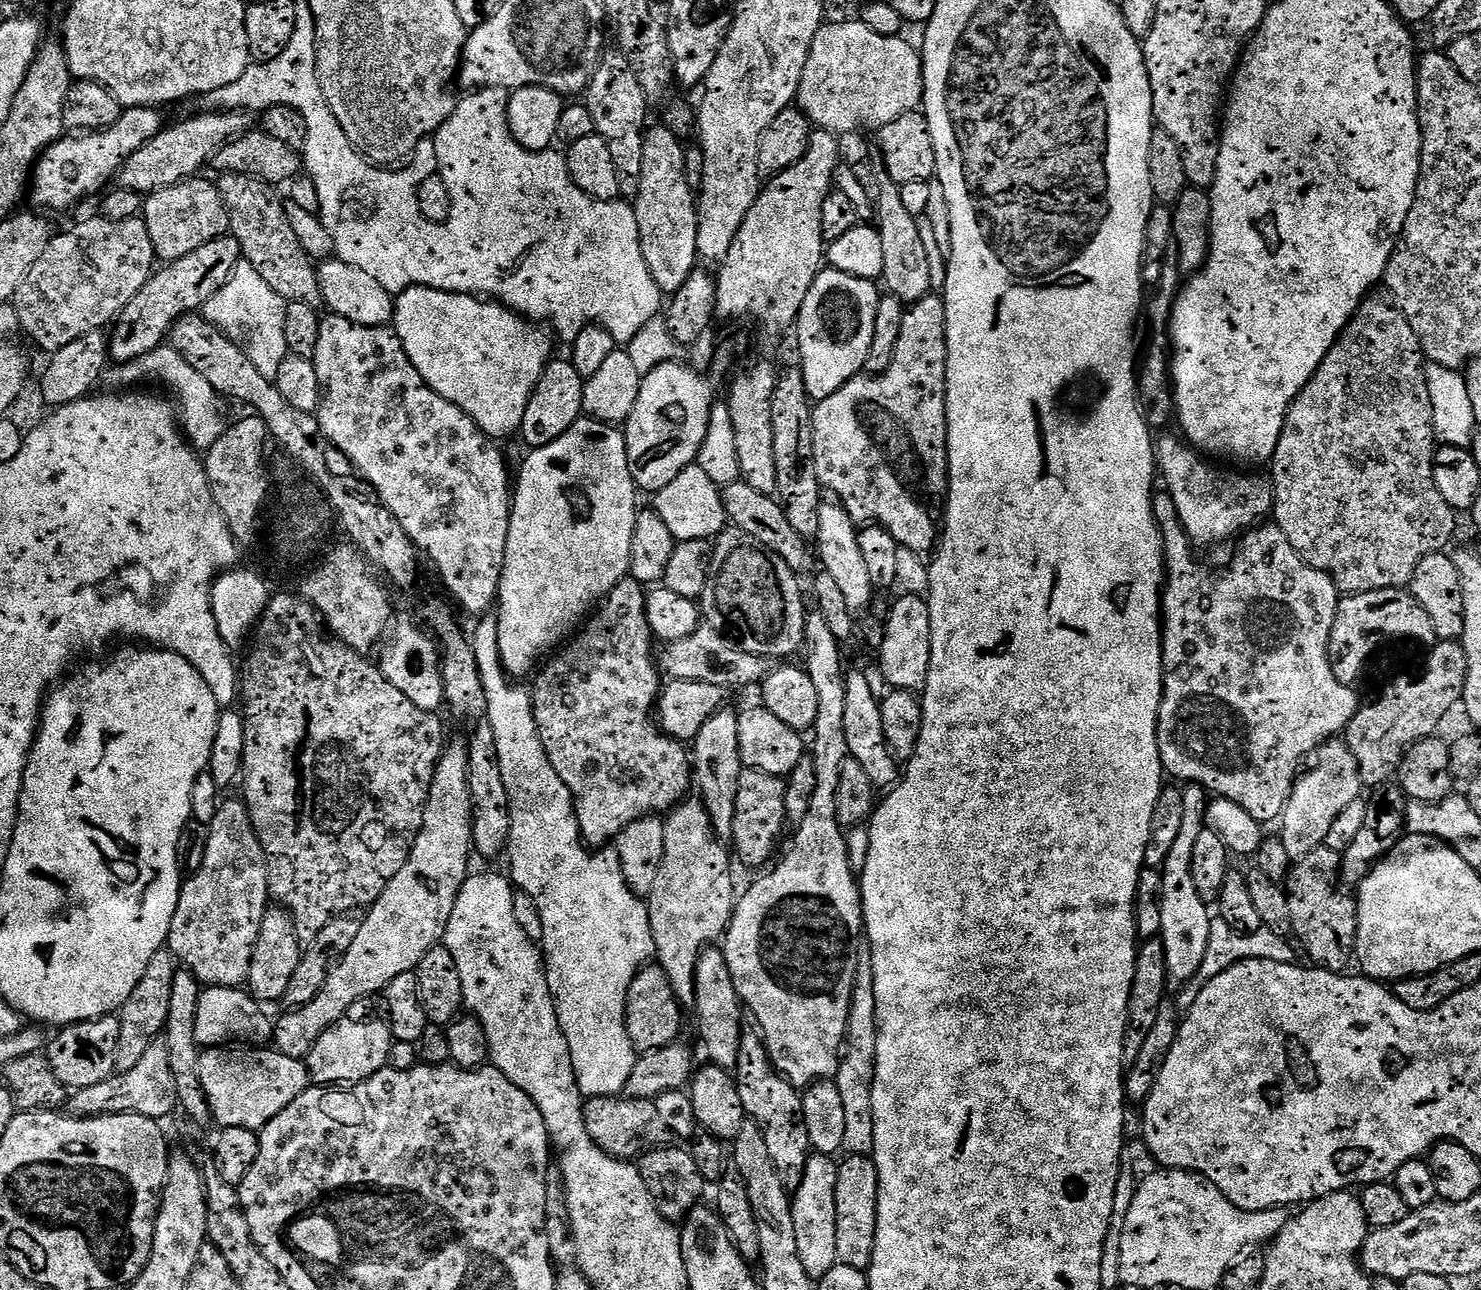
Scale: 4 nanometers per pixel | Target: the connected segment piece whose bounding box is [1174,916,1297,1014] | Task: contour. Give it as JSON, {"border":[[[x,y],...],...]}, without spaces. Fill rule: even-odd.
{"border":[[[1215,917],[1210,928],[1210,938],[1207,939],[1205,957],[1202,958],[1202,965],[1196,971],[1195,977],[1181,985],[1177,998],[1174,998],[1176,1011],[1181,1014],[1191,1013],[1194,1004],[1200,1000],[1200,996],[1209,984],[1222,976],[1230,968],[1237,967],[1242,961],[1264,960],[1278,962],[1281,966],[1292,966],[1297,963],[1296,952],[1290,946],[1289,939],[1282,937],[1268,927],[1261,925],[1261,928],[1251,932],[1249,935],[1242,935],[1240,931],[1226,925],[1224,919]]]}

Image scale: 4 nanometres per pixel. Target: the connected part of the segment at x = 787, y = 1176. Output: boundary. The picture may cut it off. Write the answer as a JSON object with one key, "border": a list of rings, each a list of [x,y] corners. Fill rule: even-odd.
{"border":[[[746,1030],[742,1034],[742,1046],[738,1046],[738,1062],[734,1069],[738,1094],[747,1119],[752,1120],[762,1130],[771,1160],[778,1170],[778,1179],[790,1194],[802,1186],[802,1176],[806,1174],[806,1162],[813,1155],[806,1122],[802,1114],[803,1095],[772,1064],[772,1058],[764,1045],[759,1031]]]}

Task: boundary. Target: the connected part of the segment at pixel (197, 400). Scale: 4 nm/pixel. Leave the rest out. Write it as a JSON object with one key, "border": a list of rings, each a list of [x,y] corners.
{"border":[[[161,346],[142,358],[131,360],[129,364],[119,365],[115,370],[116,380],[120,384],[136,384],[139,380],[152,380],[155,376],[160,380],[168,379],[174,387],[180,388],[178,416],[192,447],[197,450],[207,450],[210,446],[214,446],[214,442],[218,442],[222,431],[219,404],[221,401],[218,399],[218,393],[208,385],[206,378],[202,378],[202,374],[194,370],[194,366],[190,366],[190,362],[186,362],[186,358],[182,358],[182,354],[178,354],[178,350],[170,346]]]}

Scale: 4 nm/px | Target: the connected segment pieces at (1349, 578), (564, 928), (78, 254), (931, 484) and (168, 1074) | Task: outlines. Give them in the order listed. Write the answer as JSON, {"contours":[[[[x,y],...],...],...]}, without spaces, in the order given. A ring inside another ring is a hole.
{"contours":[[[[1376,290],[1364,297],[1362,303],[1358,306],[1358,310],[1352,315],[1348,325],[1340,332],[1340,337],[1334,342],[1334,346],[1326,354],[1326,358],[1318,366],[1318,370],[1310,378],[1310,382],[1306,382],[1306,386],[1294,398],[1294,402],[1290,406],[1290,410],[1284,419],[1284,433],[1282,438],[1278,438],[1278,446],[1276,453],[1271,458],[1270,479],[1272,482],[1272,498],[1274,501],[1274,523],[1280,527],[1282,534],[1286,534],[1286,542],[1290,542],[1290,546],[1294,546],[1294,550],[1302,557],[1311,568],[1324,572],[1336,584],[1336,591],[1341,594],[1351,594],[1353,592],[1369,592],[1370,590],[1390,590],[1391,588],[1407,589],[1411,585],[1414,578],[1414,570],[1418,570],[1418,562],[1422,562],[1422,558],[1426,558],[1435,552],[1445,551],[1452,540],[1452,535],[1456,532],[1457,513],[1448,505],[1446,498],[1442,498],[1442,494],[1438,494],[1438,486],[1434,486],[1434,458],[1436,457],[1436,449],[1438,441],[1436,439],[1436,431],[1434,430],[1434,410],[1430,406],[1430,390],[1426,390],[1426,374],[1424,369],[1426,361],[1424,351],[1418,342],[1418,338],[1414,334],[1414,330],[1410,330],[1410,322],[1406,322],[1406,314],[1402,314],[1402,310],[1396,305],[1396,299],[1392,293],[1387,290]]],[[[485,614],[479,617],[477,624],[480,625],[476,633],[471,633],[470,639],[486,690],[486,722],[494,730],[502,782],[506,782],[508,802],[512,805],[512,838],[506,849],[507,855],[512,855],[510,879],[519,891],[534,898],[538,914],[542,916],[544,971],[548,974],[566,1046],[570,1046],[570,1062],[581,1093],[588,1098],[620,1094],[638,1059],[638,1053],[626,1034],[626,994],[636,973],[653,959],[656,951],[648,905],[632,893],[630,886],[626,886],[626,878],[622,878],[622,862],[615,847],[593,850],[585,845],[570,790],[566,782],[558,778],[558,770],[554,770],[542,746],[532,709],[531,691],[509,676],[502,666],[498,650],[498,619],[495,615]]],[[[140,216],[126,218],[122,222],[95,219],[74,225],[61,236],[60,233],[53,235],[46,250],[42,250],[42,258],[30,266],[30,274],[26,274],[22,286],[18,286],[16,295],[10,301],[18,314],[23,335],[28,335],[44,354],[62,350],[62,346],[74,342],[74,338],[82,338],[82,334],[107,329],[126,302],[130,302],[130,298],[134,298],[134,294],[138,294],[138,290],[142,290],[152,277],[157,258],[144,219]]],[[[929,294],[923,296],[917,304],[911,305],[905,311],[902,318],[902,334],[898,334],[898,346],[894,346],[894,358],[890,362],[890,366],[885,372],[879,374],[861,374],[853,378],[850,382],[846,382],[846,386],[842,386],[842,390],[834,390],[834,394],[830,394],[830,398],[819,401],[812,409],[812,421],[814,422],[814,454],[816,455],[816,469],[818,470],[818,478],[821,485],[825,489],[828,488],[833,492],[835,499],[841,504],[850,514],[850,518],[855,520],[860,526],[879,526],[900,543],[901,548],[909,548],[911,552],[919,552],[928,554],[937,547],[938,541],[942,536],[942,525],[944,522],[944,513],[946,511],[946,501],[948,498],[948,411],[946,410],[946,394],[948,393],[948,343],[946,342],[946,310],[944,309],[944,297],[940,294]]],[[[161,1038],[153,1042],[150,1046],[150,1050],[146,1050],[146,1058],[142,1058],[142,1062],[138,1062],[138,1066],[134,1066],[134,1070],[126,1070],[119,1074],[114,1074],[110,1078],[106,1078],[106,1082],[98,1082],[98,1086],[86,1086],[85,1088],[75,1089],[71,1093],[70,1099],[66,1104],[67,1111],[73,1116],[109,1116],[110,1114],[142,1114],[146,1118],[155,1120],[157,1122],[163,1121],[163,1116],[168,1116],[172,1111],[177,1111],[178,1105],[176,1103],[176,1091],[174,1090],[174,1074],[170,1070],[170,1050],[166,1046],[166,1042]]]]}

